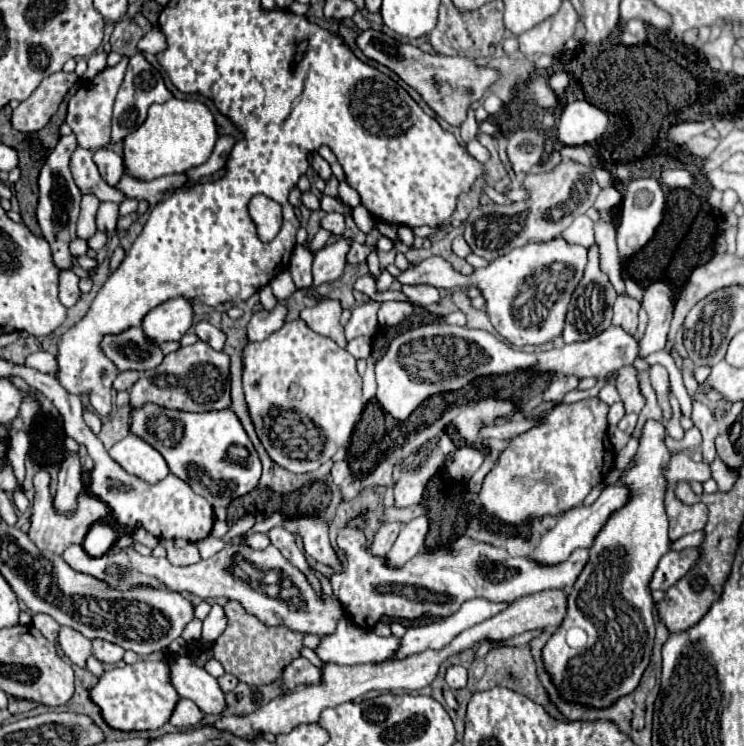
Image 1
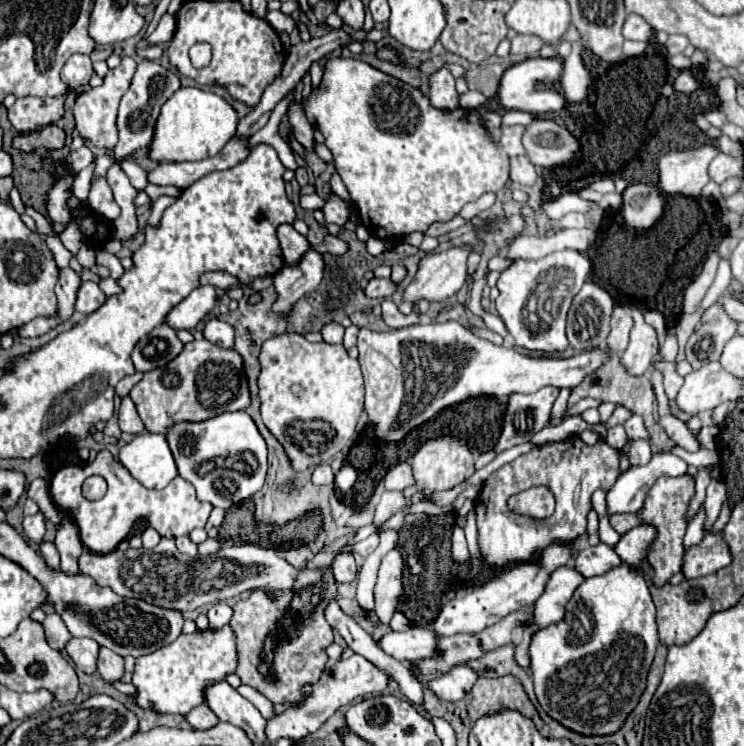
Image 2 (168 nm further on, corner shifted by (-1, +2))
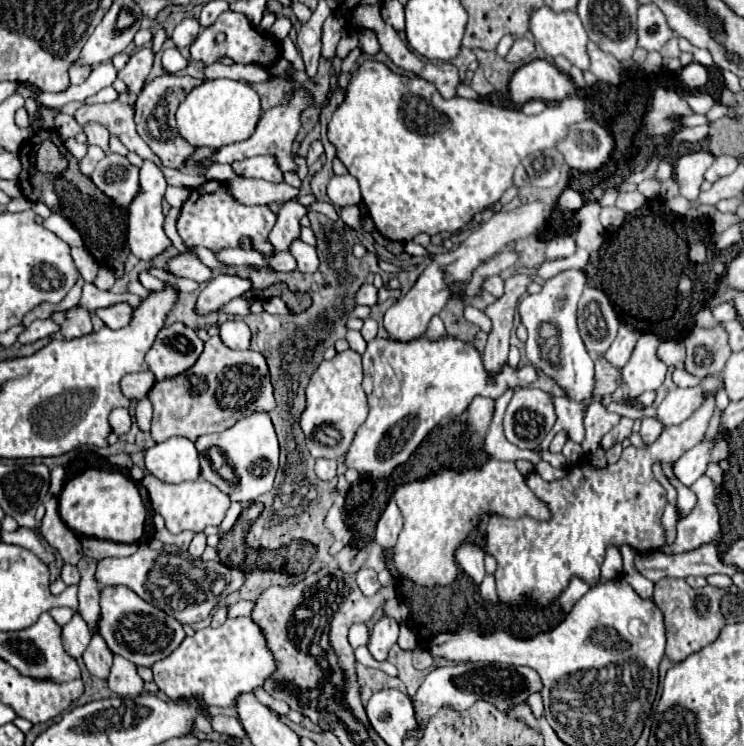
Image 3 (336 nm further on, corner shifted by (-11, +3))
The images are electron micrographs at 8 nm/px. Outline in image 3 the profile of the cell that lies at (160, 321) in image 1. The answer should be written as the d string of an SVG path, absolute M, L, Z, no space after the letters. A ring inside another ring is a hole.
M220 273L220 275L212 277L210 283L202 289L202 293L198 297L198 313L218 311L224 303L246 295L250 289L252 289L250 279Z

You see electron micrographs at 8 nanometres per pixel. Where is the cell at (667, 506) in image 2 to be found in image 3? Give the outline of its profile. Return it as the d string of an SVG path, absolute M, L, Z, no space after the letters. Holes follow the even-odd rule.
M712 395L682 425L664 429L662 435L644 449L626 447L620 461L602 471L594 469L588 461L582 461L582 465L570 467L568 477L560 481L548 483L536 473L528 475L528 487L548 505L550 519L490 517L486 527L486 553L498 563L494 575L498 601L512 609L522 609L526 603L548 607L562 595L574 577L592 587L598 585L606 547L630 545L638 553L660 549L664 545L660 517L666 505L666 489L654 479L652 465L672 465L682 453L700 443L714 409L716 399Z

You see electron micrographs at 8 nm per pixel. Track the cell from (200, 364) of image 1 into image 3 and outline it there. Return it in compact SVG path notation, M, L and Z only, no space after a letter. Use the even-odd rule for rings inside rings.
M220 337L206 341L204 353L184 375L158 381L148 393L148 399L154 407L150 429L154 443L162 443L174 435L196 441L202 435L230 429L236 421L256 411L272 411L276 407L264 355L256 351L234 351Z

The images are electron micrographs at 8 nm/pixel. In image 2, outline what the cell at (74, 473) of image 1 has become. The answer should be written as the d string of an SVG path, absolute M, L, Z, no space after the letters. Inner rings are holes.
M60 510L60 528L56 530L56 546L58 546L58 552L60 552L60 558L62 558L62 564L60 568L66 572L66 574L76 574L78 572L78 556L82 554L84 546L80 542L80 536L78 536L78 528L74 524L74 520L70 518L68 512Z

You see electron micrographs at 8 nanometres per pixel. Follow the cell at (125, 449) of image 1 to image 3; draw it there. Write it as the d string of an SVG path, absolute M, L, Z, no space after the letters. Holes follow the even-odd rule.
M170 437L164 443L156 443L150 447L144 455L146 469L158 477L160 481L166 483L184 483L184 481L196 481L200 477L200 461L198 461L198 451L196 445L184 437Z

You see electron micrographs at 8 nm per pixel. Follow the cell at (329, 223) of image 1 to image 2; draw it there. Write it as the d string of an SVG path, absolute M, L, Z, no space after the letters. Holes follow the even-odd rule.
M332 194L332 196L326 200L326 206L324 206L322 210L324 210L326 222L334 222L334 224L338 224L338 226L344 226L344 224L346 224L348 212L350 212L348 204L342 202L336 194Z

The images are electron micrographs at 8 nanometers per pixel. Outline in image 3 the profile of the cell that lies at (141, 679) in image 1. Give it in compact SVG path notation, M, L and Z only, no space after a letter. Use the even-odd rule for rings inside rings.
M252 617L226 619L222 627L206 627L186 637L166 659L154 663L154 683L170 699L200 697L210 707L230 707L240 693L254 693L276 671L276 659L268 649L262 629Z

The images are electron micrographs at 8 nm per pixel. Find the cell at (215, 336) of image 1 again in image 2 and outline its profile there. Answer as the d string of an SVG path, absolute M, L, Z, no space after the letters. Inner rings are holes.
M212 318L204 326L204 338L220 348L232 348L234 346L234 328L226 324L224 320Z

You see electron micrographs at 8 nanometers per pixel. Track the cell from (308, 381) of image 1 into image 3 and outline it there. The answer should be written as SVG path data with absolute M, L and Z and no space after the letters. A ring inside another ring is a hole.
M348 349L332 361L322 361L306 389L306 411L300 417L300 427L306 433L306 447L312 457L338 459L348 451L356 429L368 417L366 393L362 389L362 357Z

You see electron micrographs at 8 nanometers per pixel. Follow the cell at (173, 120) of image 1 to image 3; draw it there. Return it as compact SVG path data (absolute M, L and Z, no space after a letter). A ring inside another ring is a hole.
M210 79L190 91L186 101L178 107L176 121L182 137L196 147L220 149L224 145L246 141L262 115L260 97L248 81L234 79Z

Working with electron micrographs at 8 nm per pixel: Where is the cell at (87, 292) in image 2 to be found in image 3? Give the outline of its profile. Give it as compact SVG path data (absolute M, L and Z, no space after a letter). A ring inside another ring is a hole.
M120 303L120 305L112 305L108 309L98 309L96 315L110 327L110 329L122 329L124 325L128 325L132 321L132 307L128 303Z

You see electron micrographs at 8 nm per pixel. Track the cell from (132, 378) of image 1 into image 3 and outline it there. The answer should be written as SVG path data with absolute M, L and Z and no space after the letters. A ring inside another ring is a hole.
M144 371L144 373L128 373L122 377L120 381L120 387L122 387L122 393L128 397L128 399L144 399L148 395L148 391L152 389L152 385L156 383L156 377L152 371Z

